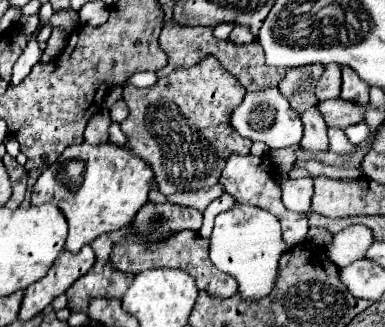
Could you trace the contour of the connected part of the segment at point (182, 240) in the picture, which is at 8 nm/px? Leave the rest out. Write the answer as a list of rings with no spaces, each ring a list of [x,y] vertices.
[[[182,230],[166,240],[160,240],[158,244],[154,242],[152,246],[146,246],[138,240],[138,238],[132,238],[128,236],[126,240],[120,240],[114,250],[112,250],[112,266],[120,272],[130,272],[130,274],[138,274],[142,270],[148,270],[148,268],[180,268],[184,272],[188,272],[198,290],[204,290],[208,292],[210,296],[214,298],[228,298],[232,294],[238,292],[238,284],[236,280],[232,280],[232,276],[228,276],[226,272],[220,272],[208,258],[208,242],[200,238],[198,232],[192,232],[192,230]]]

